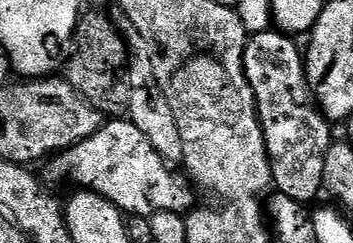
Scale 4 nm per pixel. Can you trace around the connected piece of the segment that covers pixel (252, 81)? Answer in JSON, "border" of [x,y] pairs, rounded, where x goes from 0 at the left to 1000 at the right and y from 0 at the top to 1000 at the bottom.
{"border":[[[790,123],[728,132],[700,152],[694,222],[688,226],[688,284],[700,296],[705,354],[717,354],[722,432],[734,457],[734,514],[745,527],[745,564],[756,630],[768,654],[768,728],[788,802],[816,807],[841,831],[878,844],[918,786],[921,650],[932,634],[943,564],[941,514],[924,477],[904,457],[881,342],[870,329],[870,272],[861,218],[822,144]]]}

